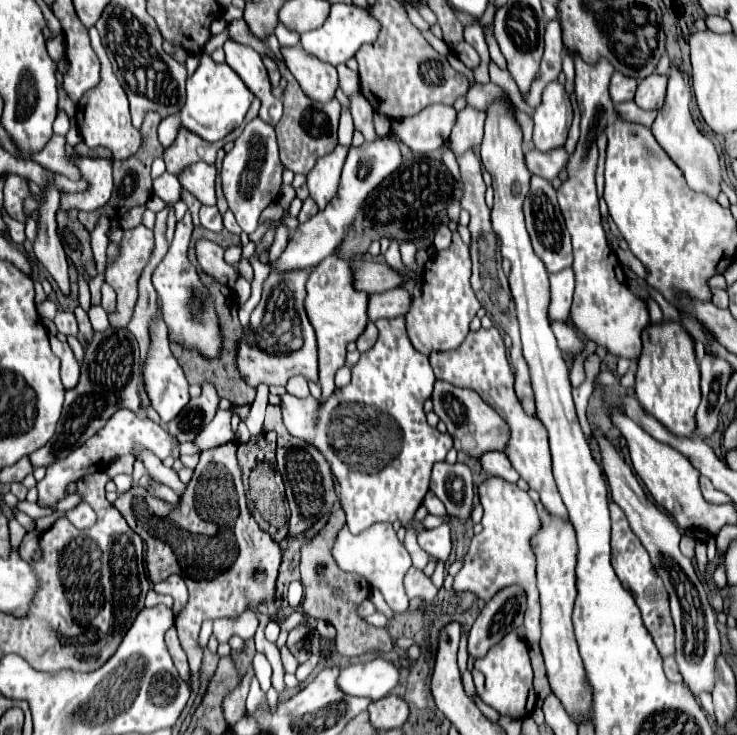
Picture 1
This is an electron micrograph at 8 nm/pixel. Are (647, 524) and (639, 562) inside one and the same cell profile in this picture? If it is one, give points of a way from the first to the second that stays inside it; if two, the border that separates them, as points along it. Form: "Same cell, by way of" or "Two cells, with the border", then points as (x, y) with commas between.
Two cells, with the border (610, 499), (624, 512), (630, 524), (630, 529), (632, 529), (634, 535), (638, 537), (644, 549), (648, 552), (650, 561), (668, 592), (670, 608)

